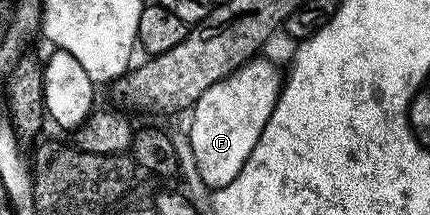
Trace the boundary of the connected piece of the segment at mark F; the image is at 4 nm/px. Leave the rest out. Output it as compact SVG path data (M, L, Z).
M262 58L251 59L228 78L216 81L212 89L204 89L189 112L188 134L196 167L211 189L228 185L228 181L244 169L244 161L248 161L252 149L256 149L256 141L260 141L260 133L264 133L264 125L268 125L268 117L272 117L284 75L281 70L278 72L276 64Z

